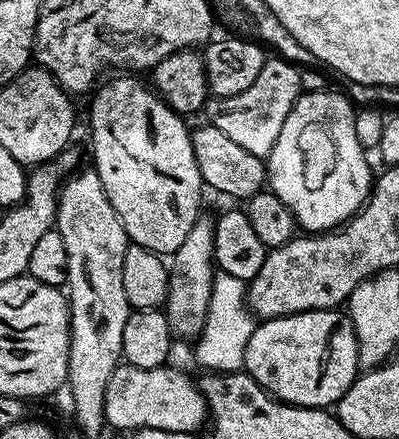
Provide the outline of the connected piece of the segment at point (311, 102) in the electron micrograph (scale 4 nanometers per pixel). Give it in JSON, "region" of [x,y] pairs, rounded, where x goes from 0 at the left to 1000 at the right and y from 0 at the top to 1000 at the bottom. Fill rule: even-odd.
{"region":[[[762,210],[742,226],[724,262],[714,262],[714,280],[704,287],[704,308],[694,308],[694,326],[684,326],[684,344],[664,362],[677,437],[689,440],[724,481],[734,481],[742,515],[779,535],[825,531],[877,503],[917,467],[935,428],[935,392],[920,369],[925,349],[895,317],[892,241],[857,210],[830,210]]]}

